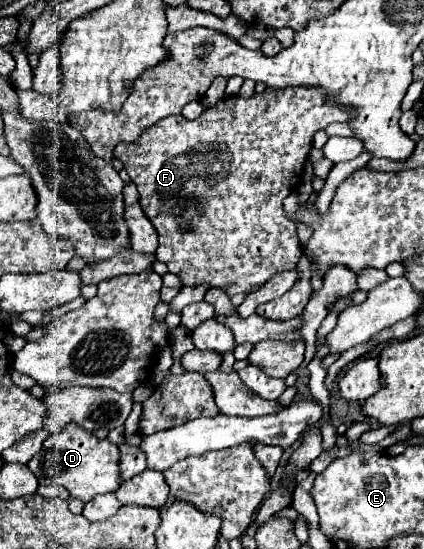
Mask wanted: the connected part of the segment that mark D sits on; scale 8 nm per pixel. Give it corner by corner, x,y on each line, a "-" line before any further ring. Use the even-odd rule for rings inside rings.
66,425
66,429
52,433
44,441
40,453
28,461
28,467
34,471
40,485
60,483
70,491
72,497
78,497
84,503
88,503
96,495
114,493
120,487
122,479
118,463
120,463
118,445
110,443
108,439
98,439
80,425

